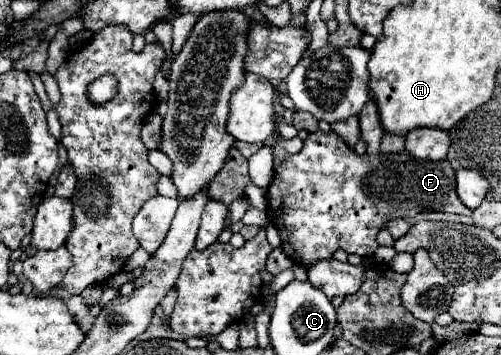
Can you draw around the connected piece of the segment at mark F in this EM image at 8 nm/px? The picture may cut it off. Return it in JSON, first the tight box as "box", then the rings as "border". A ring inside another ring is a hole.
{"box":[267,130,471,268],"border":[[[333,130],[313,132],[303,142],[303,150],[289,156],[275,168],[275,178],[267,188],[267,216],[271,224],[279,228],[281,248],[287,258],[309,268],[319,260],[331,260],[335,250],[345,250],[347,254],[373,256],[377,250],[377,232],[385,228],[385,222],[393,218],[409,218],[419,212],[449,212],[465,214],[471,210],[459,200],[455,190],[455,170],[447,160],[429,162],[409,156],[409,152],[397,154],[355,154],[345,146],[343,138]]]}

